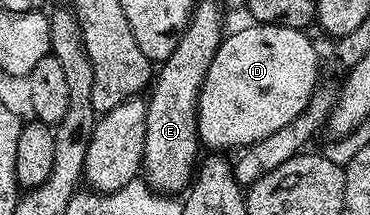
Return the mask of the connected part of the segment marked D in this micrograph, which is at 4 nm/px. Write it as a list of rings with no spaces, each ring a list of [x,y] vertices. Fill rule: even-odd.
[[[248,23],[245,29],[231,33],[221,40],[214,55],[214,63],[210,63],[206,71],[204,86],[200,89],[200,102],[196,108],[199,144],[209,145],[212,151],[247,147],[258,143],[258,139],[266,139],[266,135],[274,135],[274,131],[282,131],[286,123],[290,123],[308,106],[308,101],[318,88],[316,49],[305,30]]]

